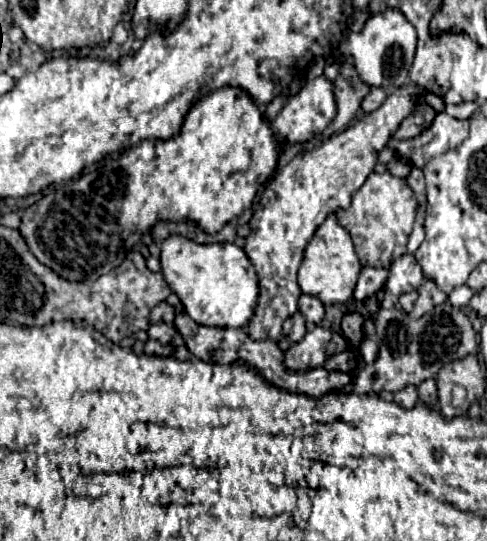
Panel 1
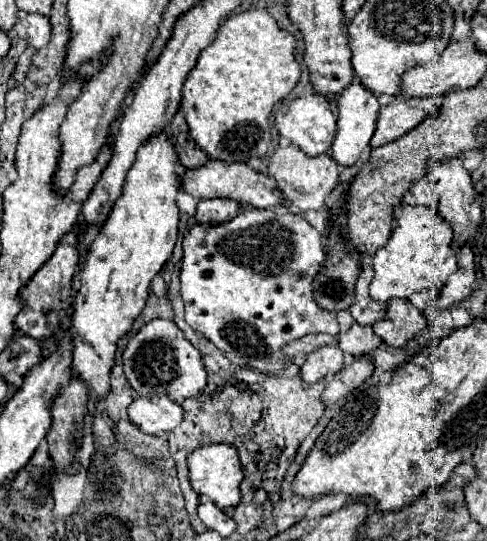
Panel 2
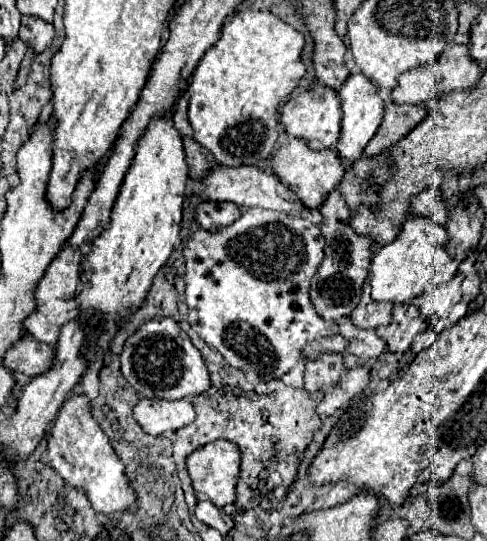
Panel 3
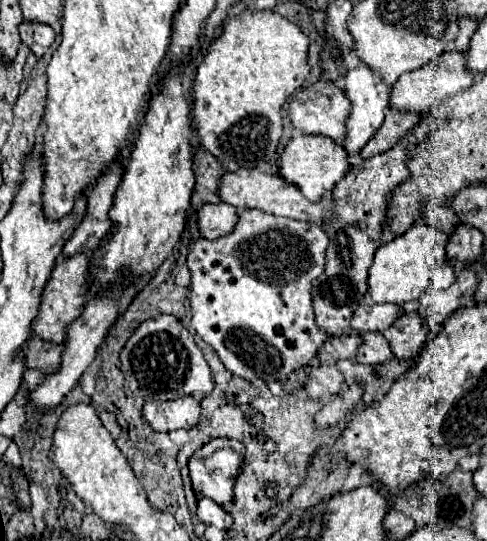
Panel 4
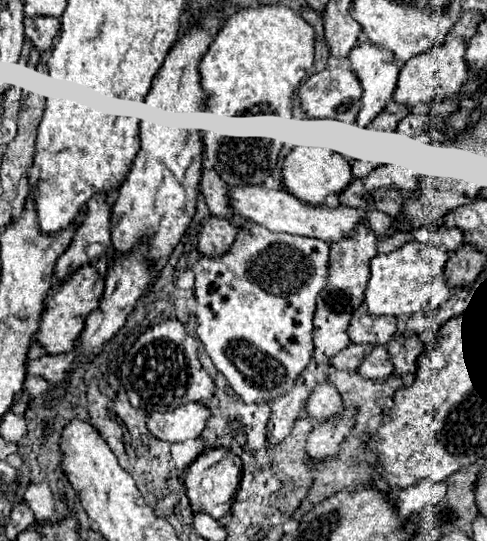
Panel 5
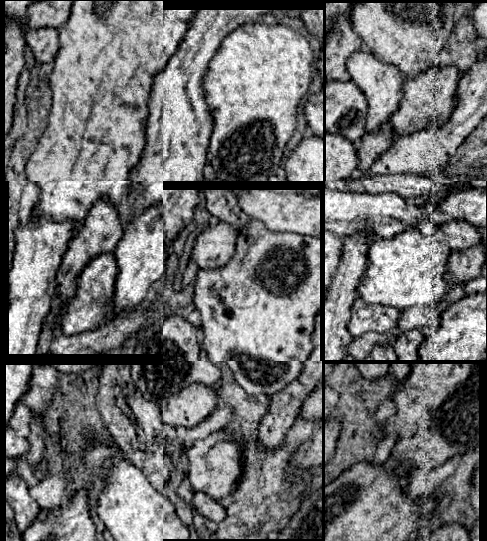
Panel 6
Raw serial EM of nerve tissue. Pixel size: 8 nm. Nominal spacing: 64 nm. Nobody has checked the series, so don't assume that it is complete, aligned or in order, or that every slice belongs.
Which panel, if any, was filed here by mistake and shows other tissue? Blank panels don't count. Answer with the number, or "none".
1

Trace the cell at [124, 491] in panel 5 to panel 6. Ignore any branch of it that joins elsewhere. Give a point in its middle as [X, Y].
[148, 526]

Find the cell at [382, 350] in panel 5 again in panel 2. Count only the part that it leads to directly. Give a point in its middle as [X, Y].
[355, 341]

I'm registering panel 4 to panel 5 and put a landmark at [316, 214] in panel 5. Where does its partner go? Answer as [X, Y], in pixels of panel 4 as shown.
[319, 201]

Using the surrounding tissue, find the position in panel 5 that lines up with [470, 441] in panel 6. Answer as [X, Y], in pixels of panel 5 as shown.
[477, 449]

